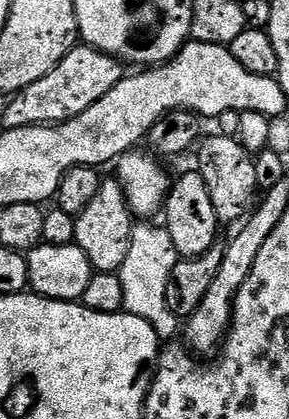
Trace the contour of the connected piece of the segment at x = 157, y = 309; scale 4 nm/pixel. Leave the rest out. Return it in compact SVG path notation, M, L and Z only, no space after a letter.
M140 222L132 229L130 251L118 273L122 282L124 311L142 318L142 322L150 322L161 342L172 342L181 335L182 320L170 310L170 302L166 302L166 286L170 286L170 274L174 274L178 257L174 238L170 238L167 227L160 225L159 228L152 223L156 222Z

